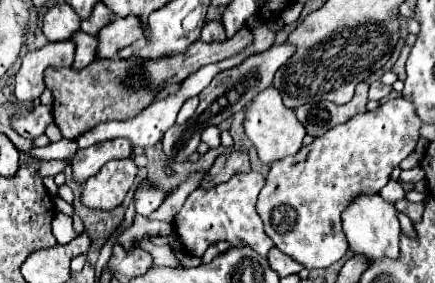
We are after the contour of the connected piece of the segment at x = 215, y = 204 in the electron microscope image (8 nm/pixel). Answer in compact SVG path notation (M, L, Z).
M238 173L228 183L216 185L212 189L198 187L188 195L184 207L174 215L174 233L180 237L184 249L202 257L208 245L218 241L228 241L232 247L249 246L262 256L267 256L274 247L272 239L262 229L262 219L256 213L256 199L264 187L264 177L260 173Z

